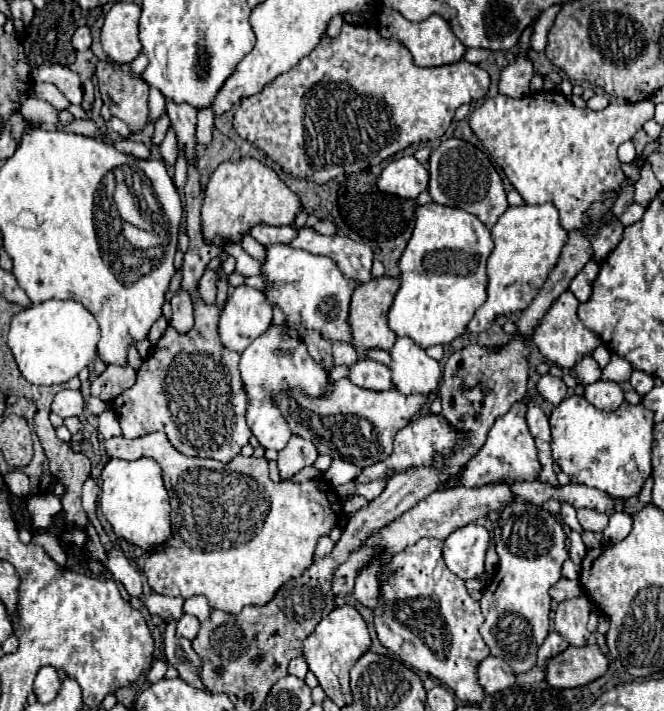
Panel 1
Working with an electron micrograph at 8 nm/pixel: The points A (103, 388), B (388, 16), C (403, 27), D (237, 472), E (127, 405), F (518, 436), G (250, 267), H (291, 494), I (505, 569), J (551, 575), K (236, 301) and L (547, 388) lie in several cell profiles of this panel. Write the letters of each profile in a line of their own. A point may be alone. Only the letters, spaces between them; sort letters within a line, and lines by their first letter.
A
B C
D H
E
F
G
I J
K
L

